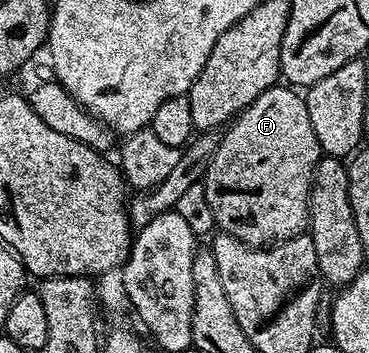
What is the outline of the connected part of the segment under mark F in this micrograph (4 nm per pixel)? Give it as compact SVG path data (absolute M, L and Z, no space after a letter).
M281 87L263 90L263 94L259 94L259 98L248 104L224 129L225 136L223 132L218 139L203 181L205 204L218 224L216 227L250 246L272 246L300 236L308 229L309 191L313 189L313 175L323 155L319 138L315 138L315 129L311 126L311 117L307 115L304 95L292 87Z

